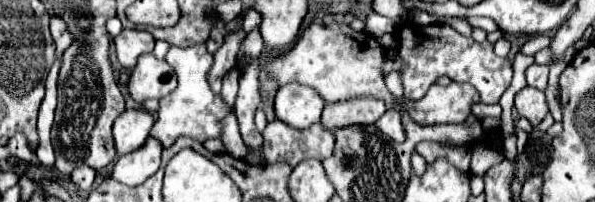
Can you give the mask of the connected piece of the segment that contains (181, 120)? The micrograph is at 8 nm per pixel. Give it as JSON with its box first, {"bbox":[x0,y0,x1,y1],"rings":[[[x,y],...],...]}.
{"bbox":[151,45,227,147],"rings":[[[205,45],[195,47],[171,47],[165,55],[165,61],[175,69],[179,85],[171,95],[165,95],[159,101],[157,109],[157,121],[151,129],[151,135],[163,143],[163,147],[169,147],[179,135],[187,135],[199,143],[205,143],[207,139],[217,139],[221,131],[221,119],[227,115],[227,107],[221,99],[221,95],[215,95],[207,83],[207,71],[213,65],[213,57],[207,53]]]}

